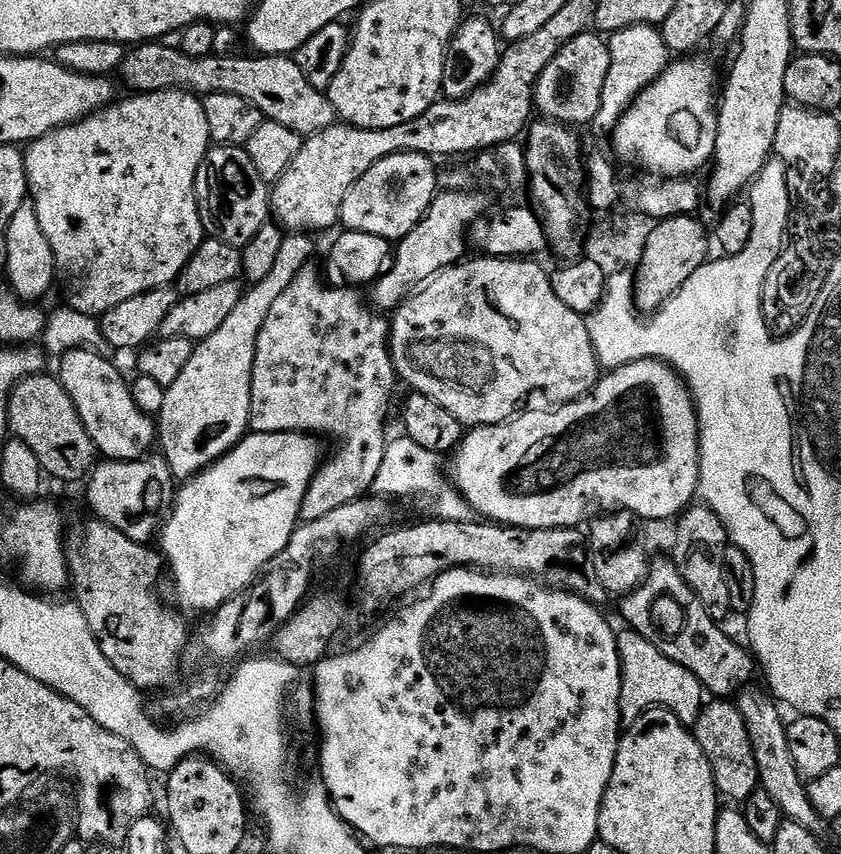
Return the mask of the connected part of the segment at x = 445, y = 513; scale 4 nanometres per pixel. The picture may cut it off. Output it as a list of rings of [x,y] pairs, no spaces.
[[[399,435],[398,438],[393,441],[391,439],[385,445],[381,469],[378,470],[377,477],[374,478],[371,493],[375,497],[387,500],[412,494],[428,496],[434,499],[430,506],[435,519],[467,524],[479,523],[480,517],[470,504],[465,502],[461,493],[456,491],[455,485],[452,484],[445,471],[443,474],[442,460],[443,457],[439,453],[425,450],[408,436]]]

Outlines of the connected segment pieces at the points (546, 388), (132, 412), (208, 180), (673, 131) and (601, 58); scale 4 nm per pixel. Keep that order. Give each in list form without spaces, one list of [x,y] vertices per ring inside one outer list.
[[[479,258],[480,260],[465,259],[452,268],[442,270],[424,281],[419,288],[413,291],[412,295],[395,309],[390,316],[390,331],[388,333],[388,351],[392,355],[392,364],[396,367],[397,377],[409,384],[412,392],[420,392],[426,398],[434,398],[438,406],[446,406],[458,422],[472,428],[485,428],[491,424],[506,424],[513,419],[525,407],[524,403],[531,398],[535,392],[544,395],[545,405],[559,406],[574,402],[577,396],[585,396],[596,381],[602,375],[600,360],[596,356],[594,346],[590,342],[590,330],[588,321],[583,316],[579,316],[570,306],[566,306],[554,294],[552,277],[540,262],[533,262],[528,258]]]
[[[70,350],[59,357],[60,385],[70,394],[82,422],[86,426],[86,434],[94,442],[97,453],[105,461],[141,460],[153,451],[158,440],[158,424],[151,416],[147,416],[132,397],[129,381],[112,365],[107,356],[100,356],[90,350]]]
[[[212,146],[209,147],[208,153],[204,156],[202,166],[198,166],[198,174],[196,175],[196,205],[200,211],[200,221],[204,227],[205,233],[211,239],[220,240],[223,244],[233,244],[238,249],[243,249],[244,245],[250,242],[250,238],[254,238],[254,234],[258,234],[258,230],[262,230],[264,224],[270,220],[270,185],[262,178],[262,174],[258,174],[258,170],[254,170],[254,162],[250,162],[250,154],[240,146]]]
[[[673,59],[665,72],[659,76],[653,84],[646,86],[646,90],[642,90],[642,94],[638,94],[638,98],[625,110],[624,117],[621,120],[617,120],[616,127],[613,128],[610,133],[612,144],[616,147],[617,153],[615,152],[615,155],[617,157],[620,155],[624,160],[637,160],[637,162],[648,171],[645,173],[651,174],[656,178],[684,178],[689,174],[696,174],[692,172],[698,171],[704,163],[707,165],[716,155],[716,114],[718,111],[718,84],[716,88],[716,72],[710,65],[703,64],[700,60],[692,60],[689,64],[683,64],[680,60],[683,59]]]
[[[589,30],[574,38],[562,50],[558,58],[550,62],[536,80],[534,108],[545,120],[556,120],[560,124],[577,126],[591,125],[594,114],[598,114],[602,102],[602,86],[606,86],[606,74],[610,70],[610,50],[603,35]]]

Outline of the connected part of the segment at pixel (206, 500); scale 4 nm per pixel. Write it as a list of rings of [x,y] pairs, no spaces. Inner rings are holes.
[[[252,432],[244,437],[240,443],[235,444],[233,448],[227,452],[221,460],[216,460],[210,467],[204,469],[203,472],[193,476],[191,480],[181,483],[176,493],[176,499],[170,505],[172,517],[163,521],[162,527],[158,533],[159,551],[162,553],[164,563],[166,565],[167,575],[172,575],[172,592],[176,595],[177,609],[188,612],[212,612],[215,608],[223,606],[227,600],[232,600],[236,595],[247,593],[252,585],[256,583],[261,572],[268,567],[275,556],[282,554],[282,550],[286,550],[286,542],[290,542],[290,538],[294,534],[294,530],[301,523],[300,507],[306,498],[306,490],[310,486],[310,482],[316,476],[316,472],[320,469],[322,463],[322,455],[320,456],[321,441],[315,435],[306,432],[280,432],[280,433],[260,433]]]

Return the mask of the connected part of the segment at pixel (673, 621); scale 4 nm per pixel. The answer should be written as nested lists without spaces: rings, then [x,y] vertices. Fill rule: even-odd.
[[[653,559],[648,570],[648,576],[633,592],[627,593],[619,601],[619,604],[620,612],[624,615],[625,622],[628,623],[625,625],[631,631],[638,633],[642,638],[646,638],[646,642],[658,646],[658,650],[662,650],[662,654],[666,654],[666,658],[670,658],[670,662],[678,662],[678,666],[686,666],[686,670],[690,670],[690,674],[694,674],[694,678],[698,678],[700,685],[713,697],[735,697],[741,689],[751,685],[748,683],[751,682],[752,675],[755,672],[757,675],[758,664],[753,653],[745,645],[744,649],[742,645],[735,644],[720,629],[723,627],[718,621],[710,614],[706,614],[706,606],[702,606],[702,602],[698,602],[694,590],[690,590],[690,586],[686,586],[682,574],[678,574],[678,570],[673,566],[671,559]]]

